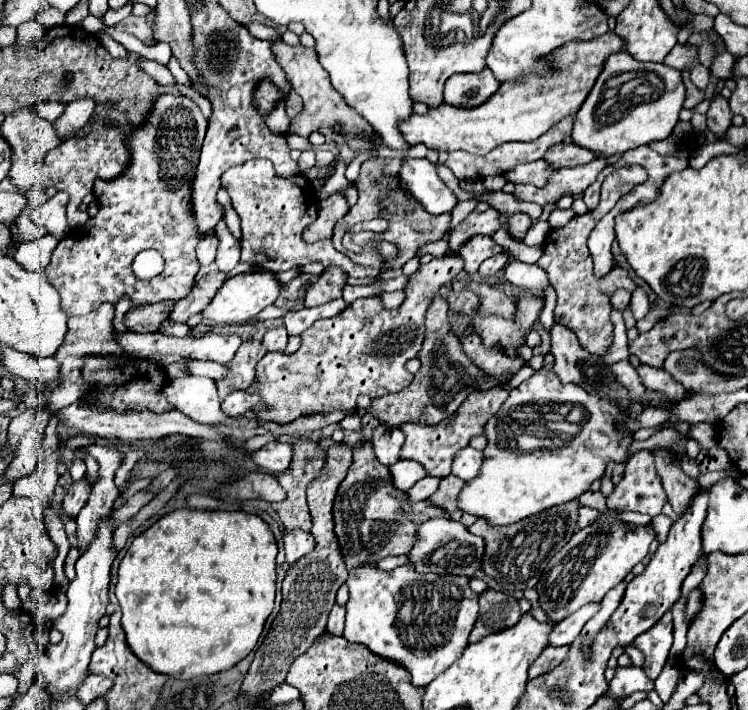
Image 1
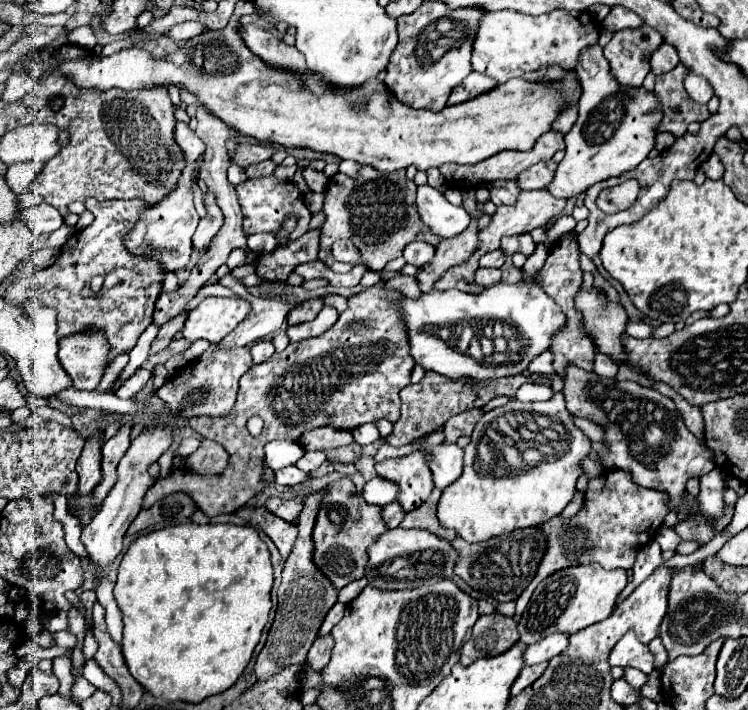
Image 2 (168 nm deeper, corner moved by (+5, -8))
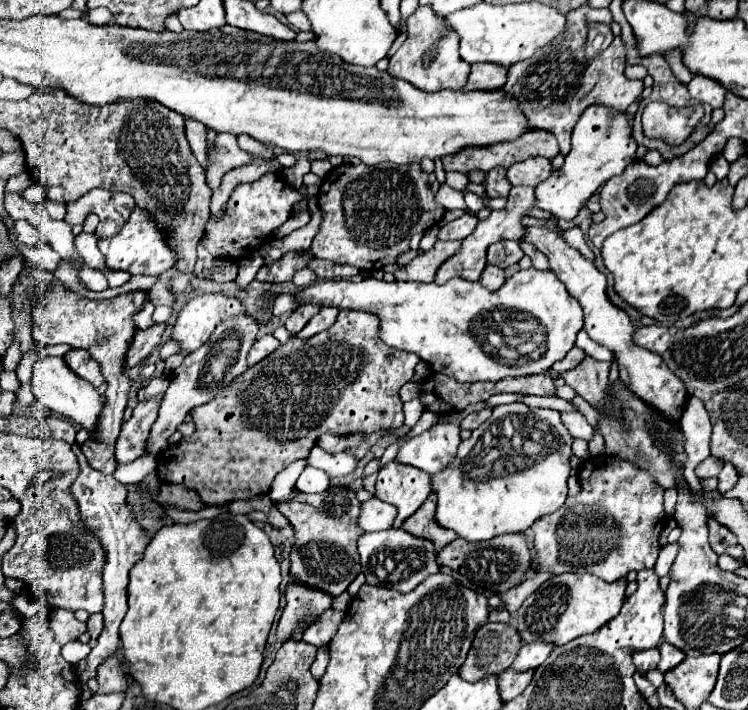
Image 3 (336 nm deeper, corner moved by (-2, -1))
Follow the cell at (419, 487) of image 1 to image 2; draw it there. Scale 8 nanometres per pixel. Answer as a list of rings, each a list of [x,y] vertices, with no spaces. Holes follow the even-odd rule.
[[[394,501],[394,503],[388,503],[384,509],[382,509],[382,515],[384,515],[384,521],[388,523],[388,527],[390,529],[394,529],[394,527],[398,527],[400,523],[402,523],[402,519],[404,519],[404,509],[402,509],[402,505],[398,503],[398,501]]]

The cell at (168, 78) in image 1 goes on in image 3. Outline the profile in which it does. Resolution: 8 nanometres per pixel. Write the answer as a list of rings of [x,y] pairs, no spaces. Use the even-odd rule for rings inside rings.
[[[185,120],[185,136],[187,136],[187,142],[195,154],[195,158],[207,166],[207,128],[199,122],[193,122],[193,120]]]

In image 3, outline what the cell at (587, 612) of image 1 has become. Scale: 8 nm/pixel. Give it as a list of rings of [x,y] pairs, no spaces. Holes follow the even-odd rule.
[[[531,642],[531,644],[523,644],[517,658],[513,660],[511,668],[515,672],[527,672],[531,668],[537,668],[545,662],[545,658],[551,652],[551,644],[539,644],[539,642]]]

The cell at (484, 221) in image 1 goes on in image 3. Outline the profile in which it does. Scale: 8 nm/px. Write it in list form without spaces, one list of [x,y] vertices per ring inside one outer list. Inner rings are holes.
[[[435,242],[435,246],[423,254],[419,254],[411,264],[397,268],[393,272],[395,280],[415,280],[415,282],[433,282],[435,272],[439,268],[439,264],[443,264],[443,260],[447,260],[447,256],[453,256],[455,248],[459,248],[461,242]]]

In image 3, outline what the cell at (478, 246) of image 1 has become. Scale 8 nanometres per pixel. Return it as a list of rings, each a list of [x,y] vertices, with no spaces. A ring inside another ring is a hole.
[[[503,240],[489,248],[487,252],[487,264],[495,264],[499,268],[507,268],[511,264],[517,264],[523,258],[523,250],[519,246],[519,240]]]

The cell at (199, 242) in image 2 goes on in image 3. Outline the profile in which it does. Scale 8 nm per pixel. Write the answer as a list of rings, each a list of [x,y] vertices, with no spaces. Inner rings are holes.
[[[217,134],[217,138],[213,140],[213,152],[207,158],[207,184],[209,188],[219,188],[221,178],[225,176],[225,172],[249,164],[251,160],[255,160],[251,154],[243,152],[237,144],[237,138],[231,134]]]

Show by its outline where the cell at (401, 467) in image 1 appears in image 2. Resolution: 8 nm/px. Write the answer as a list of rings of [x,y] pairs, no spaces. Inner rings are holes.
[[[376,475],[374,479],[370,479],[370,481],[364,485],[364,491],[362,491],[362,493],[364,493],[364,499],[366,499],[368,503],[384,507],[384,505],[388,505],[390,501],[396,501],[396,499],[398,499],[400,487],[398,487],[398,483],[388,481],[388,479]]]

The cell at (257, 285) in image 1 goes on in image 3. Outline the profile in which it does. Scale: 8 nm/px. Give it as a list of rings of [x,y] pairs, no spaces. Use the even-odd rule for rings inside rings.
[[[203,294],[189,300],[181,308],[171,332],[171,340],[179,342],[177,354],[195,352],[211,336],[219,320],[227,320],[227,316],[239,312],[245,312],[243,304],[237,298],[221,294]]]

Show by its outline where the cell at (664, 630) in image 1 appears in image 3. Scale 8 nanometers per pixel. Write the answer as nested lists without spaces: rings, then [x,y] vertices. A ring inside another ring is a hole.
[[[663,642],[663,644],[659,646],[659,650],[661,650],[661,662],[659,662],[657,668],[659,668],[661,672],[667,672],[669,668],[679,666],[679,664],[683,662],[683,658],[685,658],[685,654],[683,654],[679,648],[675,648],[675,646],[667,644],[667,642]]]

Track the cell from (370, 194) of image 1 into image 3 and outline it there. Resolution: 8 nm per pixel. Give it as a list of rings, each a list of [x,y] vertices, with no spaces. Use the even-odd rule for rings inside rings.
[[[341,164],[333,168],[319,190],[319,210],[323,216],[323,222],[319,226],[319,232],[315,234],[311,242],[311,254],[315,258],[331,260],[335,264],[351,264],[359,270],[379,270],[383,264],[393,264],[395,256],[399,252],[409,250],[409,240],[417,232],[425,232],[431,226],[435,226],[443,214],[445,208],[435,202],[435,194],[439,190],[439,182],[435,180],[435,174],[425,174],[419,164]],[[363,196],[363,198],[361,198]],[[375,212],[375,222],[367,222],[371,214]]]

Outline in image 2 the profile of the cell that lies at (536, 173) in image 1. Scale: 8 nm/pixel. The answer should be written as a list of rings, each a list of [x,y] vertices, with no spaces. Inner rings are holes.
[[[496,181],[490,183],[490,201],[494,205],[512,205],[516,203],[518,195],[520,195],[520,187],[516,185],[516,181]]]

